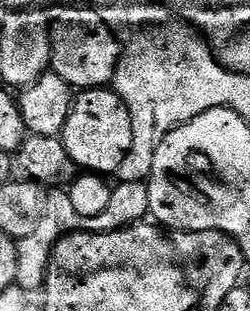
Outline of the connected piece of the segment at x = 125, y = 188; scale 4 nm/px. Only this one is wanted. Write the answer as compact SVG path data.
M118 181L113 186L114 194L104 211L100 215L91 217L81 217L72 211L72 199L69 192L54 191L49 194L46 203L46 214L40 219L36 231L32 235L21 238L18 241L18 258L16 270L16 284L28 295L34 295L45 286L46 268L50 265L50 256L54 250L54 244L67 233L111 233L117 229L128 229L131 225L136 225L147 220L150 204L148 203L148 184L124 183Z

